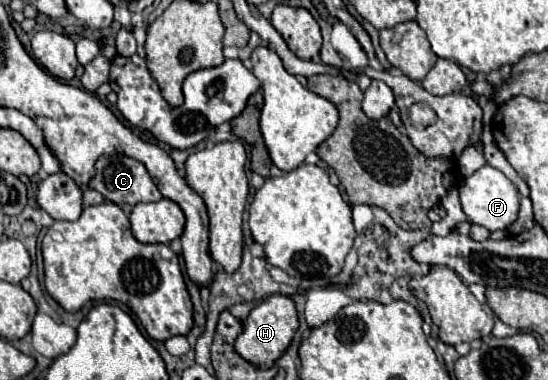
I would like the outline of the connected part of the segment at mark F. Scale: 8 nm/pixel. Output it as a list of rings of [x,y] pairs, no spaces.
[[[484,165],[476,173],[472,173],[468,179],[464,179],[458,189],[460,189],[462,209],[464,209],[464,213],[468,215],[468,219],[472,223],[482,225],[488,231],[496,231],[496,229],[504,231],[504,229],[508,229],[518,219],[520,193],[512,185],[512,181],[504,173],[500,173],[498,169],[494,169],[490,165]]]

